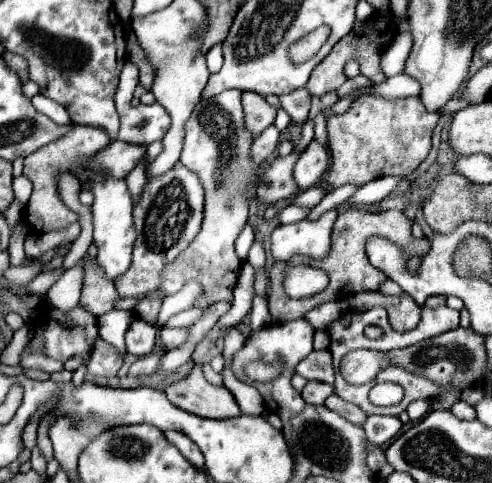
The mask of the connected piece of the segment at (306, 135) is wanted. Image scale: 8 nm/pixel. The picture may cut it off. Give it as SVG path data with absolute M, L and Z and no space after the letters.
M308 118L306 122L304 122L304 128L302 128L302 138L300 138L300 150L304 150L310 142L312 142L312 138L314 138L314 120L312 118Z

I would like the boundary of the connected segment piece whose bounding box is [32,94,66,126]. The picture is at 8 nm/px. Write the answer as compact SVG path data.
M42 94L34 96L34 98L32 98L32 104L34 104L34 108L36 108L38 112L46 114L54 124L66 126L66 108L64 108L62 104L58 104L58 102L42 96Z

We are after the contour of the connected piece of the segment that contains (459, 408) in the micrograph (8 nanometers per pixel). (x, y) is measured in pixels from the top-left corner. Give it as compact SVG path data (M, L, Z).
M458 400L458 402L452 406L452 414L458 416L458 418L464 418L464 420L474 420L474 418L476 418L474 406L470 406L468 402L462 402L462 400Z

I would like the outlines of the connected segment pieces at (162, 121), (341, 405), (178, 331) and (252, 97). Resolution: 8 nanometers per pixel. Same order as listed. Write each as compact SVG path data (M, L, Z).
M127 60L120 74L116 90L116 108L120 116L120 128L116 140L136 146L150 146L162 140L170 128L170 116L160 104L132 106L133 90L139 84L139 70Z
M332 394L332 396L326 400L324 406L330 408L330 410L334 410L334 412L338 412L342 418L346 418L348 422L352 422L352 424L356 424L356 426L364 426L366 416L368 416L368 414L366 414L364 410L360 410L356 404L346 402L346 400L342 400L340 396L336 396L336 394Z
M164 328L160 336L162 336L162 344L168 350L174 350L174 348L180 348L188 340L188 328Z
M242 92L242 106L244 106L244 126L256 140L268 126L274 124L276 108L272 108L256 92Z

